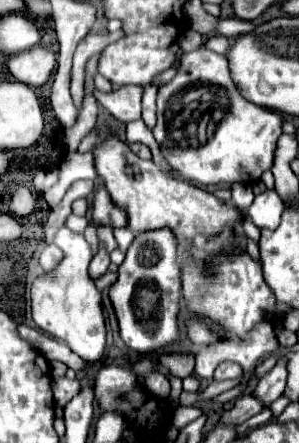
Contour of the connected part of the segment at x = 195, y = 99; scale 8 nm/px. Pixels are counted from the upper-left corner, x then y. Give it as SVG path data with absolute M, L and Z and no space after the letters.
M200 45L196 51L184 53L178 59L176 77L158 87L156 105L158 121L152 133L172 167L172 173L167 173L169 176L200 185L252 184L252 181L258 182L260 175L272 167L276 141L282 135L282 115L246 101L230 79L226 59L214 51L208 51L204 45Z

